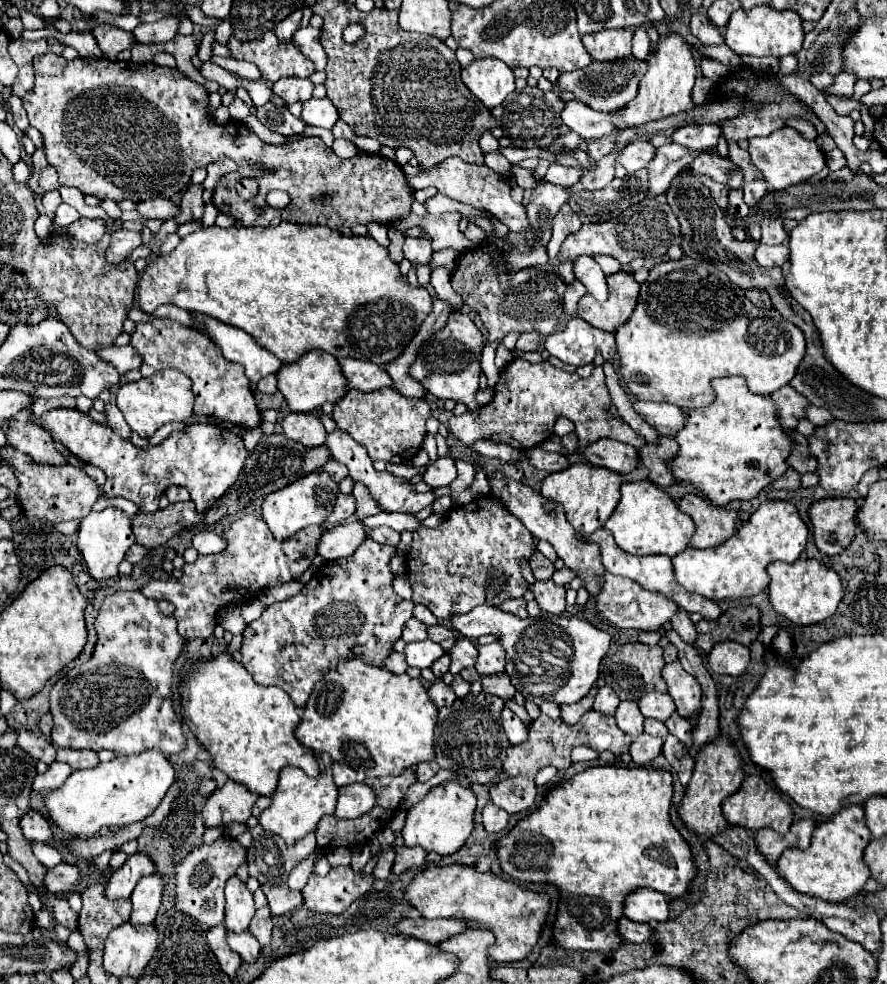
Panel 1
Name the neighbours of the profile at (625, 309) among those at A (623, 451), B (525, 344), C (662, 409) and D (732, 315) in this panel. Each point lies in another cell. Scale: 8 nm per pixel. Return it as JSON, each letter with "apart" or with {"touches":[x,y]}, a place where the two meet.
{"A":"apart","B":"apart","C":"apart","D":{"touches":[632,310]}}

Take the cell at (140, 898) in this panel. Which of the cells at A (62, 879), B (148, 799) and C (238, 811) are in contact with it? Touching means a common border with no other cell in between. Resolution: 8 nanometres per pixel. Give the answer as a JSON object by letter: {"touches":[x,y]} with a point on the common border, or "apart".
{"A":"apart","B":"apart","C":"apart"}

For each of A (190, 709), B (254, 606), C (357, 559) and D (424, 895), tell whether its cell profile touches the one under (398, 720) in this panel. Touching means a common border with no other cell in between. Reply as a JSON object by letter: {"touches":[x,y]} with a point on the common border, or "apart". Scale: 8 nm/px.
{"A":{"touches":[297,737]},"B":"apart","C":{"touches":[334,667]},"D":"apart"}

